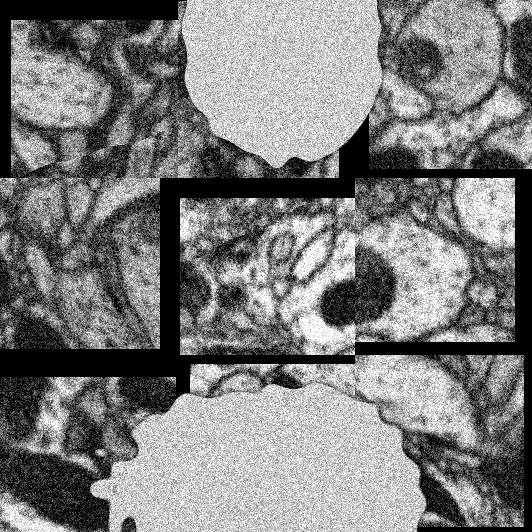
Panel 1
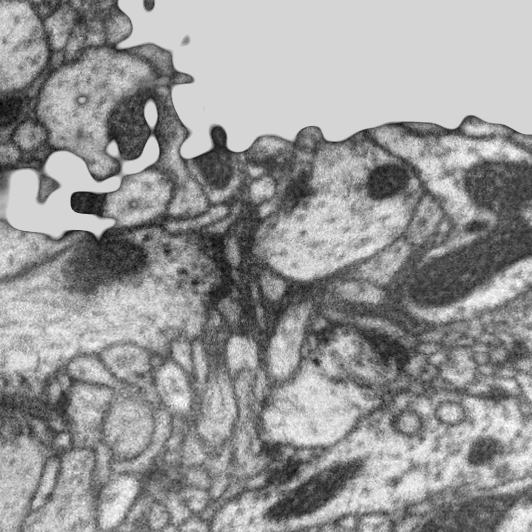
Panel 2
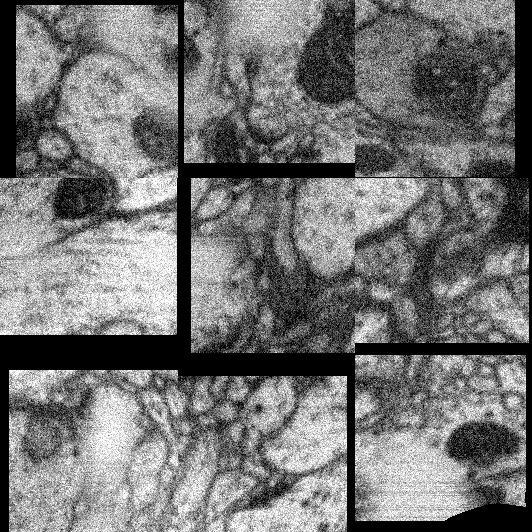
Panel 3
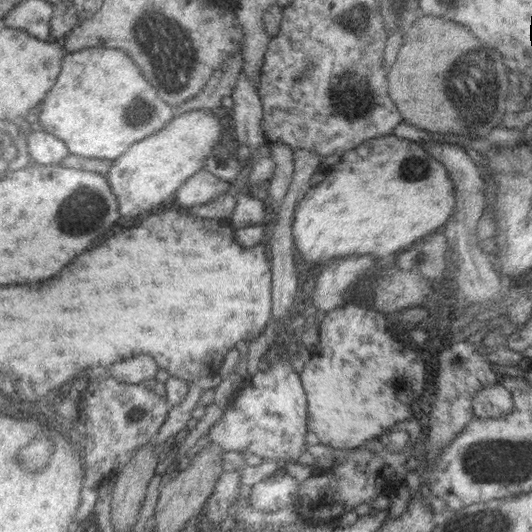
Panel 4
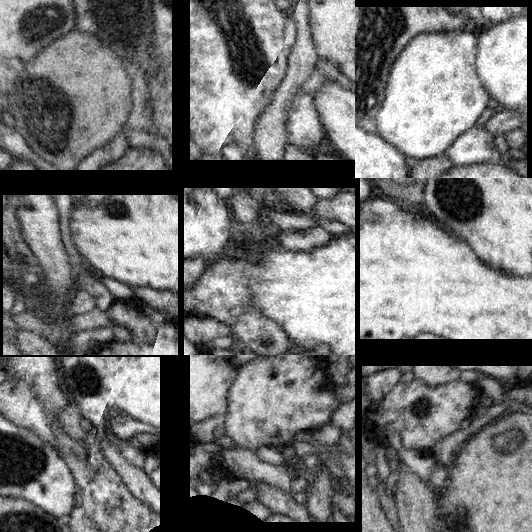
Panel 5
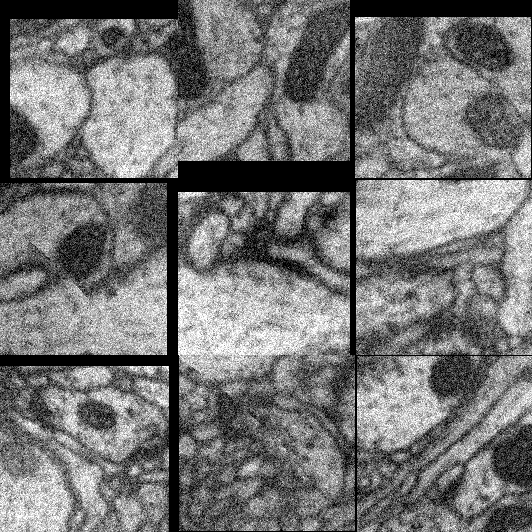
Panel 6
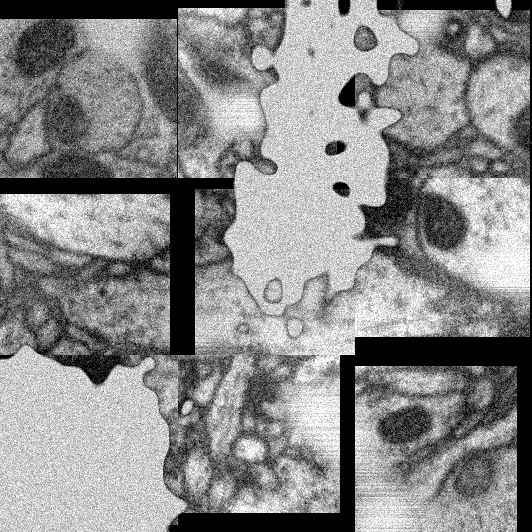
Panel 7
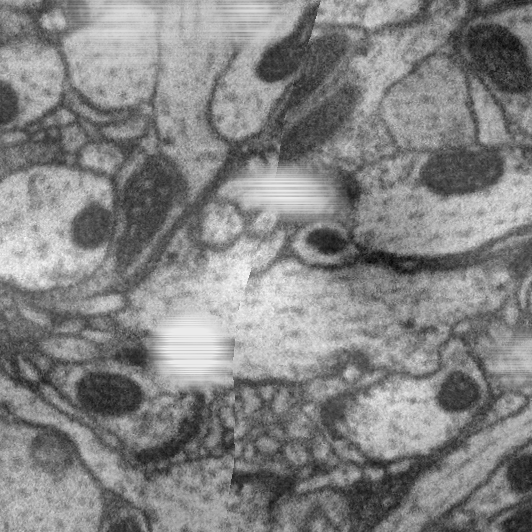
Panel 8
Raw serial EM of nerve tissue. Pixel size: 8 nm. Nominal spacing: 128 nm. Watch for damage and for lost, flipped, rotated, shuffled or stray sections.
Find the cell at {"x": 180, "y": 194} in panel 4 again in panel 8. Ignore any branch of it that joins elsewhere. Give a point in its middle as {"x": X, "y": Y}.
{"x": 220, "y": 223}

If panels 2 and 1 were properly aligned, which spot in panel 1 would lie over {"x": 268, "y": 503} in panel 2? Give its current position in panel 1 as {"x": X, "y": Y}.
{"x": 441, "y": 491}

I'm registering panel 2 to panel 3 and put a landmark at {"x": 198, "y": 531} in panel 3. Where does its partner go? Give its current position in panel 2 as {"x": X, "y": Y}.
{"x": 209, "y": 512}

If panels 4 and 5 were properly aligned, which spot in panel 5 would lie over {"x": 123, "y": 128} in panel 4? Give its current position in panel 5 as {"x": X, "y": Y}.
{"x": 412, "y": 130}

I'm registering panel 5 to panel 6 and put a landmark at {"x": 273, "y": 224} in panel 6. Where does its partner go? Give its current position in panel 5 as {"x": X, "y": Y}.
{"x": 259, "y": 199}

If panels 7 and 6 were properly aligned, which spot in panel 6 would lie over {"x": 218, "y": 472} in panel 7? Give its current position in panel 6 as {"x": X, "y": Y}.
{"x": 295, "y": 486}

